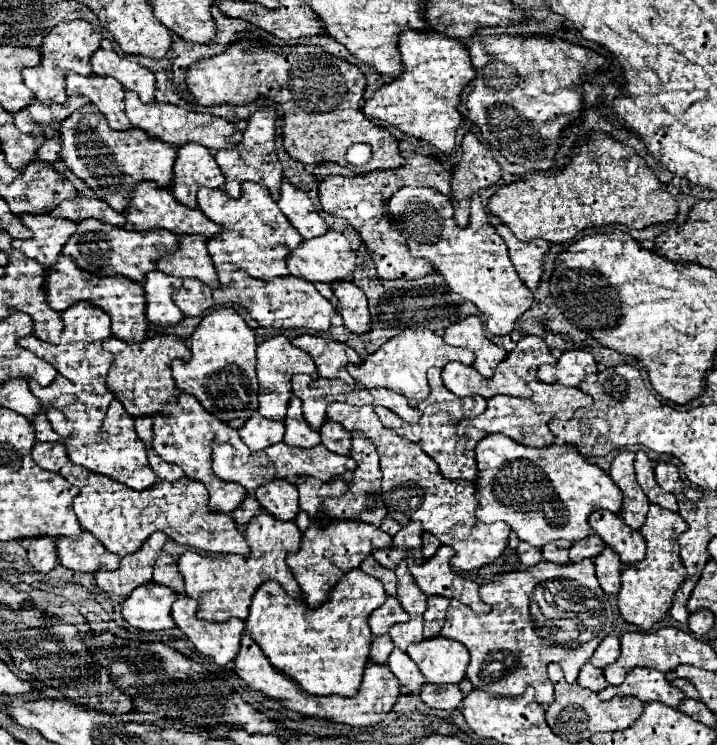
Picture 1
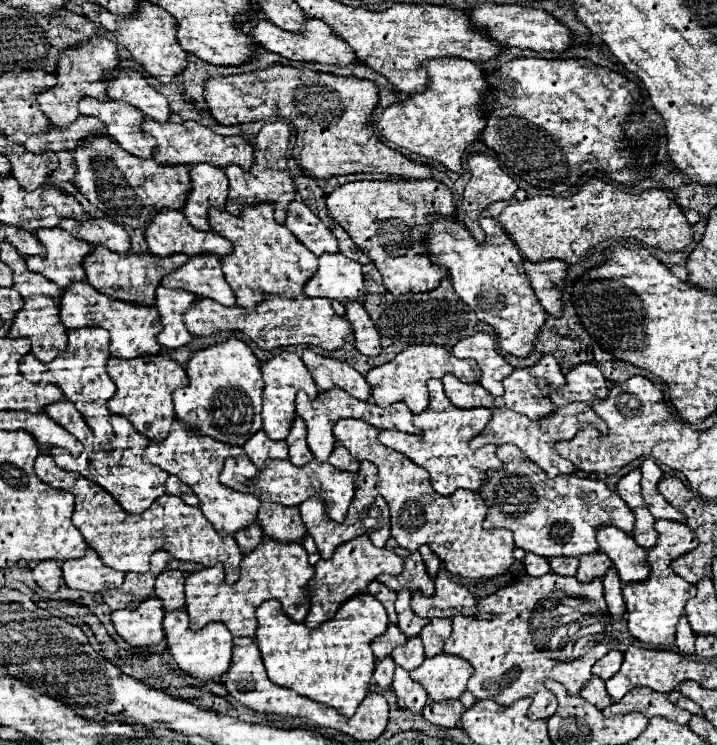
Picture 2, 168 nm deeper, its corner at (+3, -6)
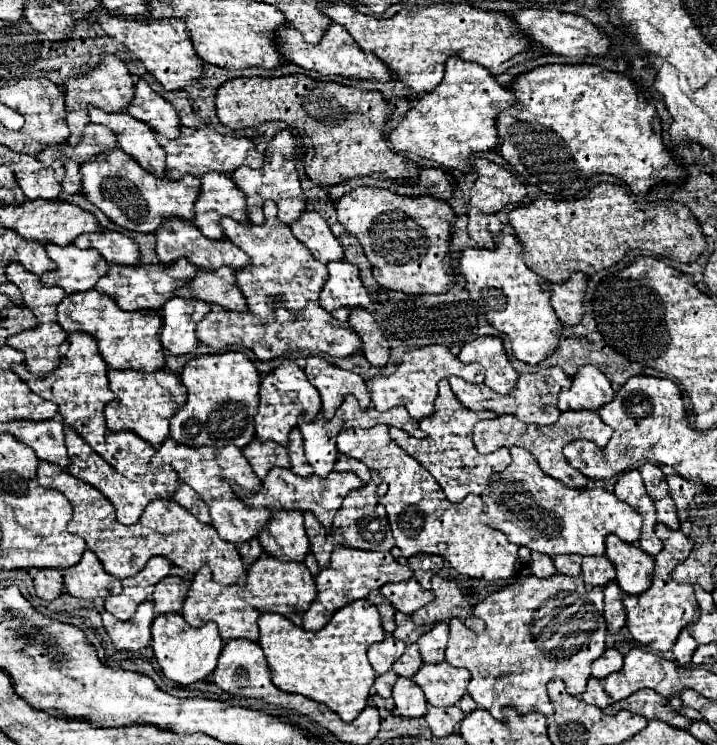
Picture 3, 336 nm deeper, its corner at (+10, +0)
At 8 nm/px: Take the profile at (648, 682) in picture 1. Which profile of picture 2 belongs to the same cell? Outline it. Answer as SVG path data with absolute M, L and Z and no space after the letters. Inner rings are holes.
M643 687L631 689L619 703L613 703L611 707L607 707L603 711L603 715L611 717L611 715L625 715L631 711L639 711L649 719L651 717L665 717L665 719L677 721L681 725L687 725L689 717L691 717L689 711L673 705L665 693L657 693L657 691L643 689Z

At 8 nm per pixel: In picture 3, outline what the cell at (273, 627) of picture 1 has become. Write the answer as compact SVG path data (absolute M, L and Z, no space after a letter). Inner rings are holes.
M368 599L344 605L320 631L306 631L302 627L296 627L292 621L276 613L262 613L258 617L258 625L258 645L266 655L272 683L278 689L300 693L308 699L324 703L346 723L354 721L358 713L368 705L368 695L376 671L372 669L366 651L368 645L384 639L380 613Z

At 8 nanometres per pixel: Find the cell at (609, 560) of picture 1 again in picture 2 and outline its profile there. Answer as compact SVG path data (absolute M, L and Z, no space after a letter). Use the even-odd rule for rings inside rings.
M611 567L611 571L603 577L603 587L605 587L605 601L609 607L609 615L619 621L625 613L625 601L621 595L621 579L615 571L615 567Z

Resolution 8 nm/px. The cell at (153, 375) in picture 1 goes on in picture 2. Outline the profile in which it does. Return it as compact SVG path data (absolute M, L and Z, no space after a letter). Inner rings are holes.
M145 355L137 359L115 359L111 357L107 363L107 371L117 385L117 393L107 401L111 413L127 417L141 435L151 441L163 441L169 433L171 423L175 421L175 409L171 393L179 387L187 387L189 379L185 369L169 359L167 355Z

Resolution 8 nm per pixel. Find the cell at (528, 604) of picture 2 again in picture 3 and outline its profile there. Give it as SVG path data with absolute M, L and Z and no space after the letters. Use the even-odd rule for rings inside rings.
M556 573L552 577L540 579L534 575L526 575L520 577L516 583L500 589L498 593L490 595L482 605L486 605L484 609L484 619L486 619L486 629L482 633L474 633L470 631L460 619L452 619L450 621L450 639L448 639L448 647L446 647L446 661L454 667L466 667L470 671L470 681L468 681L468 693L470 697L478 703L480 709L490 711L492 717L500 719L502 713L500 709L504 705L512 705L518 709L518 713L530 713L530 711L540 711L542 715L550 717L552 707L550 707L550 699L546 693L546 681L550 681L552 677L560 677L566 683L566 689L570 695L580 695L586 689L586 681L590 677L590 665L594 659L598 659L604 649L606 649L606 621L604 621L604 601L602 601L602 589L596 587L592 591L586 591L586 611L588 619L582 621L580 617L572 617L576 621L568 621L570 625L558 623L552 629L544 629L546 625L542 625L542 631L532 631L532 611L538 611L548 599L552 599L558 593L564 591L574 591L576 593L576 581L570 575L562 575Z

